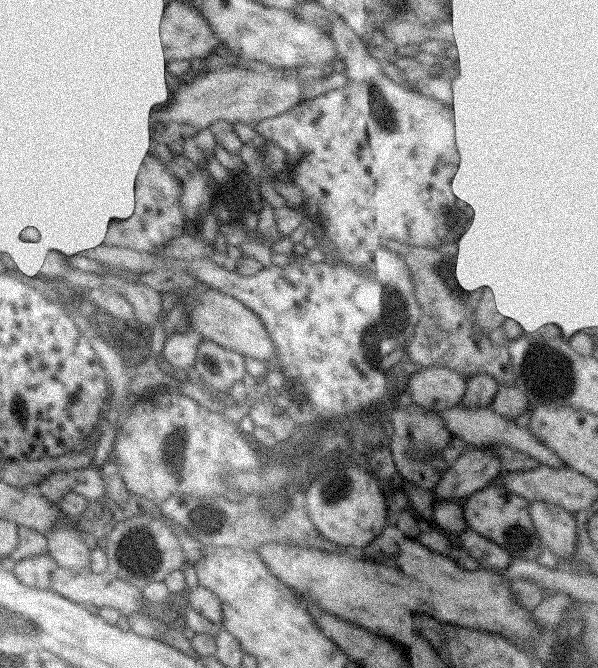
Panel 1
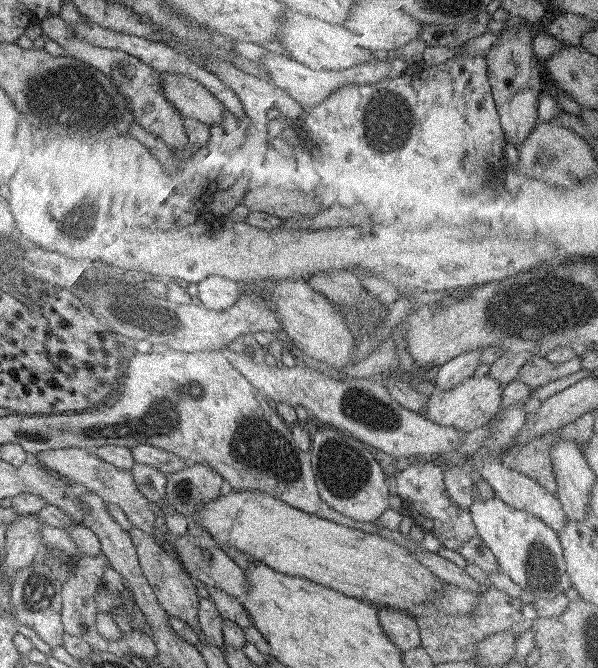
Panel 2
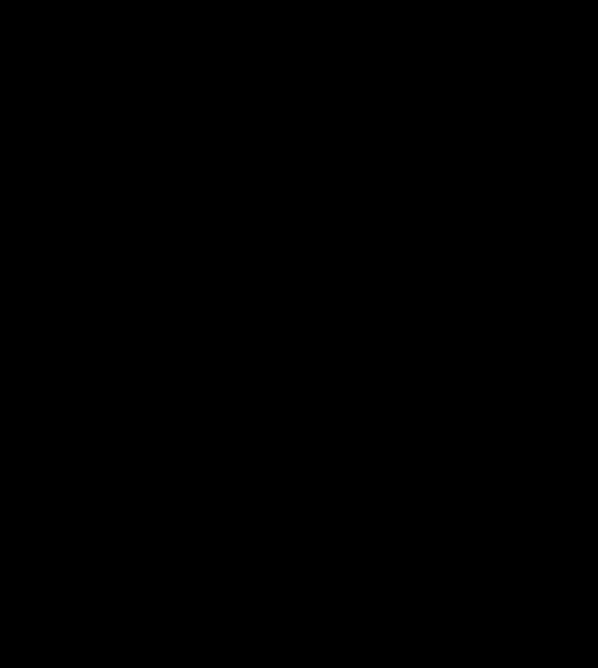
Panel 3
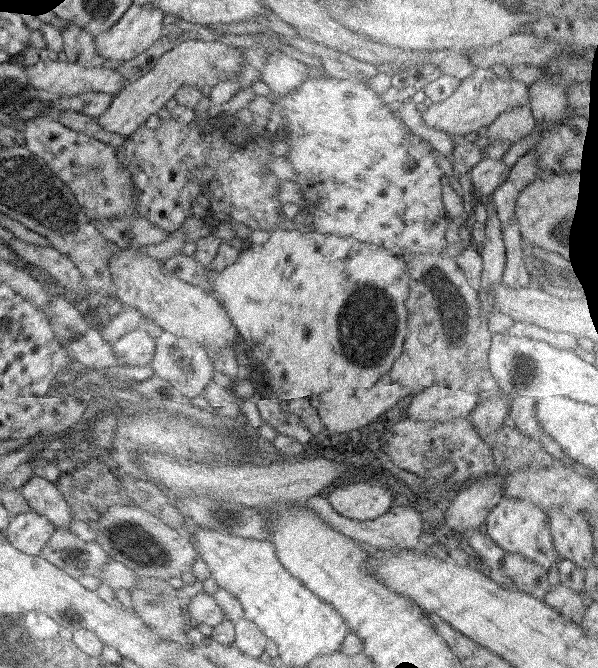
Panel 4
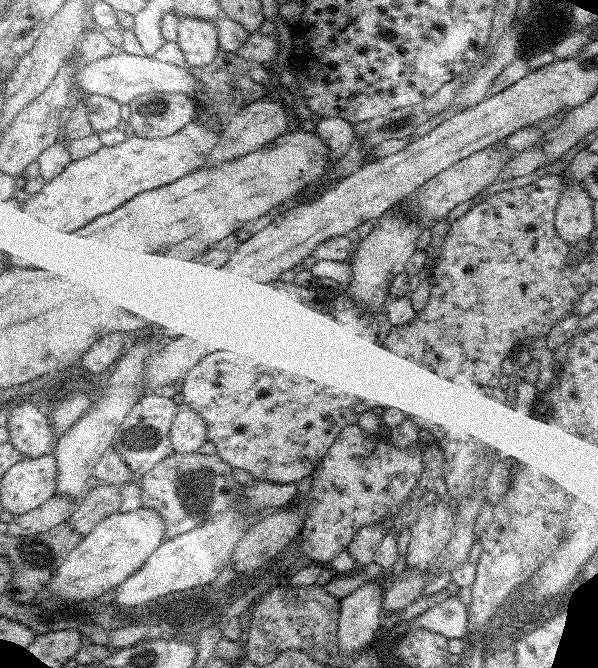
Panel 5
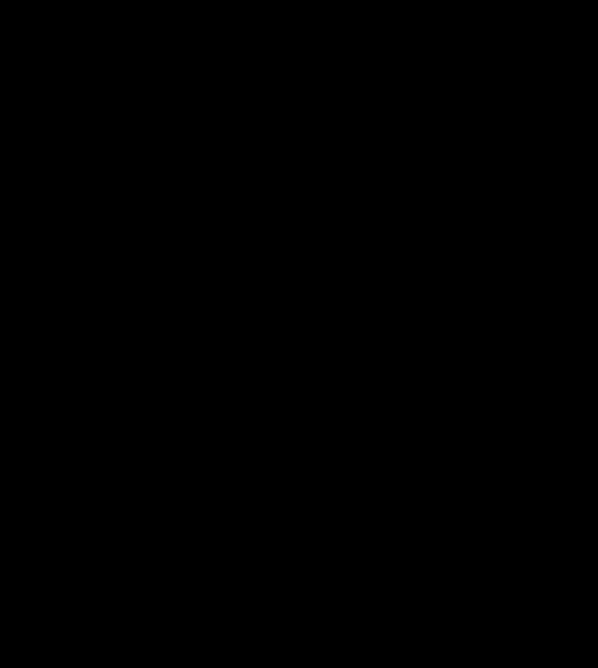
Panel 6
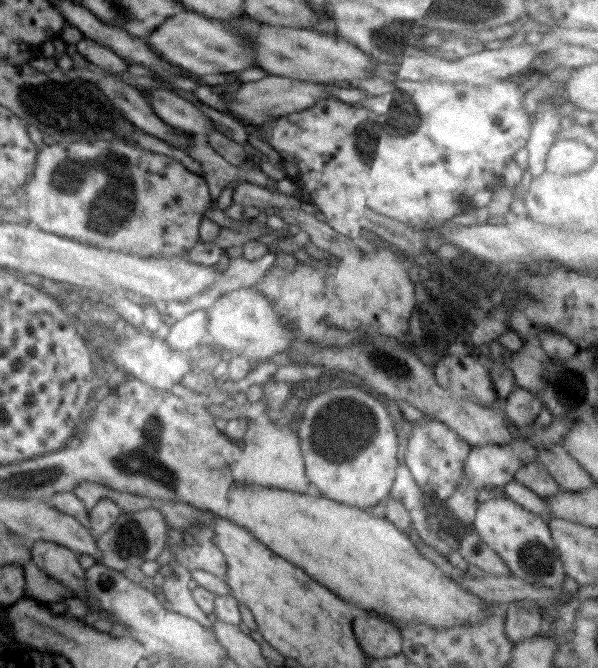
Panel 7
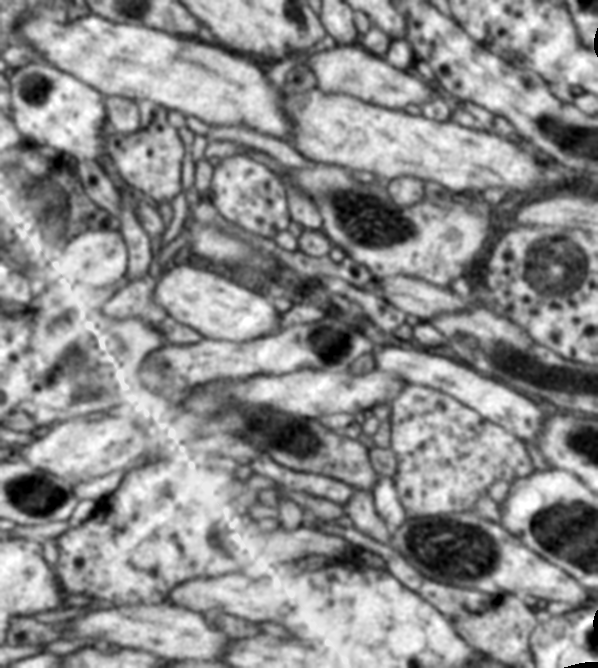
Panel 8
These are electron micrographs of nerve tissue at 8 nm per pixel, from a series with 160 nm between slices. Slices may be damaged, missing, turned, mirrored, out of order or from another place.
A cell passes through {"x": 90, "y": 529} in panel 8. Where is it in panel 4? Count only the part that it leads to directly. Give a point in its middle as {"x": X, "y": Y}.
{"x": 377, "y": 183}

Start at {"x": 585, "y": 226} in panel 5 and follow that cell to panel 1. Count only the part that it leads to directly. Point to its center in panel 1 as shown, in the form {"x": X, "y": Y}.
{"x": 237, "y": 95}

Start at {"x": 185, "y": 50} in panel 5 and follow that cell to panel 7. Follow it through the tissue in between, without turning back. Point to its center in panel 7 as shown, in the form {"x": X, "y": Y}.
{"x": 4, "y": 587}

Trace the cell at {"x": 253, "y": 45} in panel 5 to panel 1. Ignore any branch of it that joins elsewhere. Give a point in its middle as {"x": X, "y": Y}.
{"x": 66, "y": 545}

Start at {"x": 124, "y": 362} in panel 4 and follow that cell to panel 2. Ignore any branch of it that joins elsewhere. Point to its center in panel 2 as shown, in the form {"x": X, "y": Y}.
{"x": 217, "y": 293}

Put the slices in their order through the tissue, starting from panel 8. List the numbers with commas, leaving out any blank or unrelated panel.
8, 2, 7, 1, 4, 5

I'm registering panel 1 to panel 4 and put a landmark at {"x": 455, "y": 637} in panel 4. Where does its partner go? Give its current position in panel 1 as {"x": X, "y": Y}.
{"x": 436, "y": 628}

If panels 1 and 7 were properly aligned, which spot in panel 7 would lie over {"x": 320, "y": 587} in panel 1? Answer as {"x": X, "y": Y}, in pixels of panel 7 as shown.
{"x": 316, "y": 549}

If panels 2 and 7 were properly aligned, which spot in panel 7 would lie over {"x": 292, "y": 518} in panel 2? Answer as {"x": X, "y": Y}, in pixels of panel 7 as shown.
{"x": 272, "y": 495}

